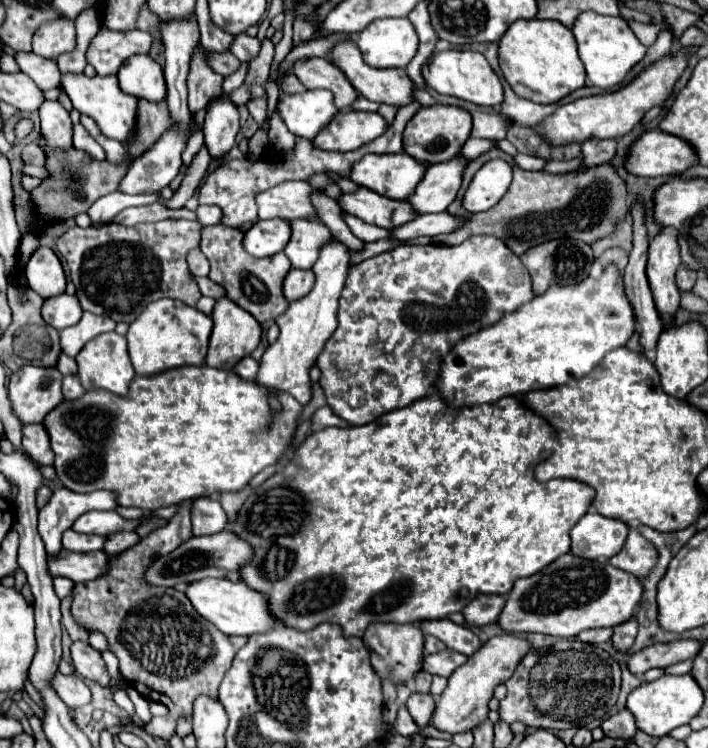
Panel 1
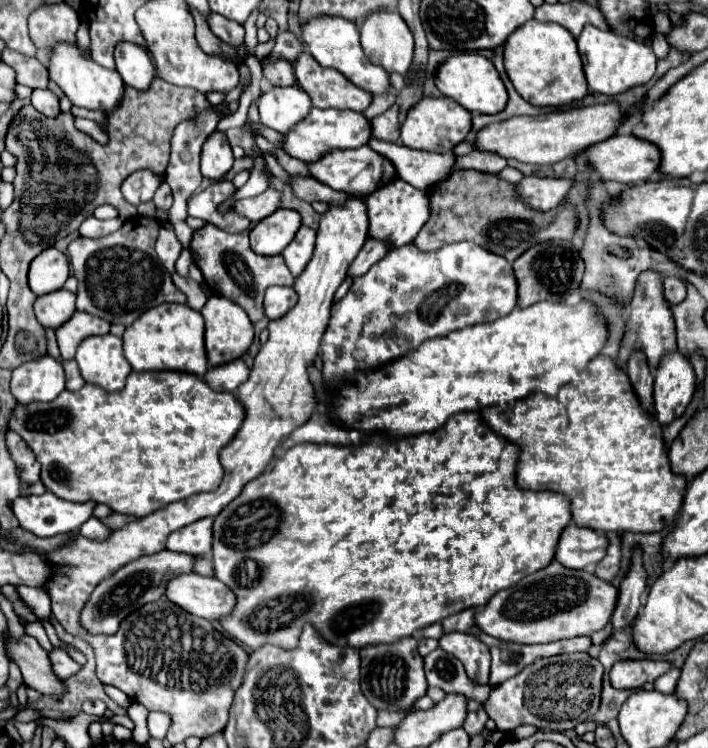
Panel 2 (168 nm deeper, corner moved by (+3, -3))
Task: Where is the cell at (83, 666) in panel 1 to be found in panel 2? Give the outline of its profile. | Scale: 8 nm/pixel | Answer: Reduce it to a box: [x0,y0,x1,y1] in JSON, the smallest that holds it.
[50,649,82,679]

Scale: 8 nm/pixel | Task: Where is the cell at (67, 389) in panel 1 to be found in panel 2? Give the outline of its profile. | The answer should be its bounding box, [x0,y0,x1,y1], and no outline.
[62,359,84,391]

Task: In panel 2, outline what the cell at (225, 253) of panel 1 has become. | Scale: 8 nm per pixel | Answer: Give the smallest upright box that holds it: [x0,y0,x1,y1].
[190,225,294,323]

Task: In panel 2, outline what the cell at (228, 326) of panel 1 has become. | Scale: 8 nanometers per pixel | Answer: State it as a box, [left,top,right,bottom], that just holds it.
[200,295,254,367]

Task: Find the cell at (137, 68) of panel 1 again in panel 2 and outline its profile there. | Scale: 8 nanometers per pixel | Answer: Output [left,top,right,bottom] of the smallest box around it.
[116,43,156,91]

